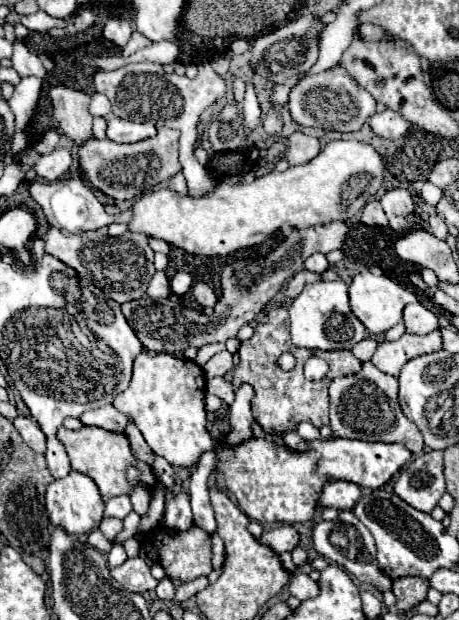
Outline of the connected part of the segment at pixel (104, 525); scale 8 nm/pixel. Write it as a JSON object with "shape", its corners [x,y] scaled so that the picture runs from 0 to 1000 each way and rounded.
{"shape":[[[224,835],[224,842],[216,845],[216,855],[220,855],[242,874],[246,874],[251,861],[255,861],[264,852],[268,852],[268,845],[264,845],[259,835]]]}

